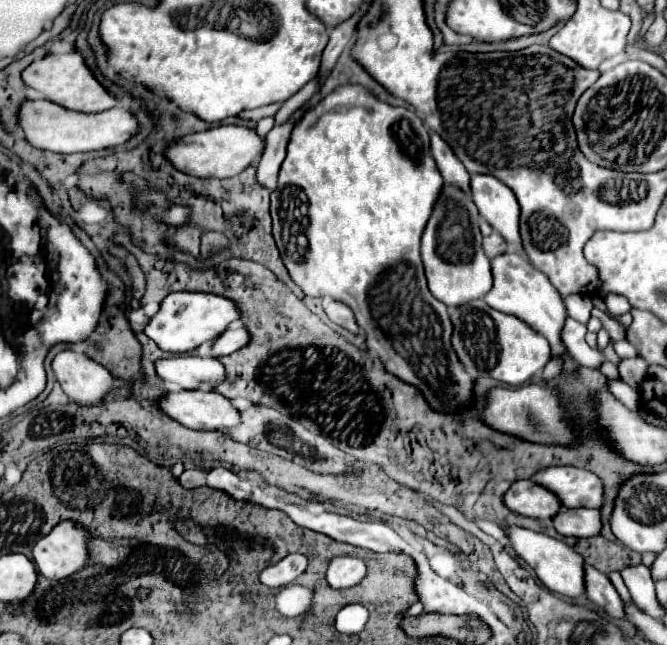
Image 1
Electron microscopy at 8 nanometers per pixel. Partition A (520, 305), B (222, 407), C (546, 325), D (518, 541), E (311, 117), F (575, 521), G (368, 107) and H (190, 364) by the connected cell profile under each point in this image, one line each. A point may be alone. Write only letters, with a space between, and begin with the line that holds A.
A C
B
D
E G
F
H

